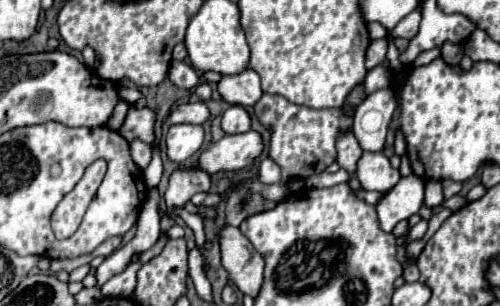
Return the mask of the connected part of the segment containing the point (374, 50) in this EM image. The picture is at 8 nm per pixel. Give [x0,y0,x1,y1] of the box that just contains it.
[367,41,385,69]

